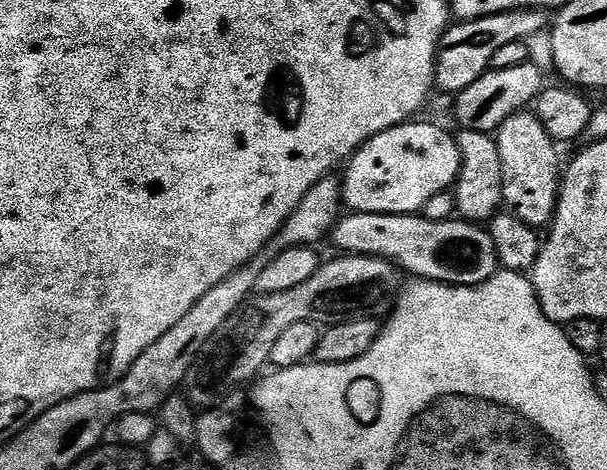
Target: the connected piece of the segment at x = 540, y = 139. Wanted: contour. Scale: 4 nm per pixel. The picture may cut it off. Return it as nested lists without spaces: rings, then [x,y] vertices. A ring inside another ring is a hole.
[[[528,110],[506,118],[495,137],[498,154],[502,158],[504,204],[507,211],[522,218],[522,222],[534,229],[547,229],[556,211],[556,202],[560,199],[562,183],[562,164],[560,168],[557,145],[550,134],[546,134],[542,122],[538,122],[538,118]]]

